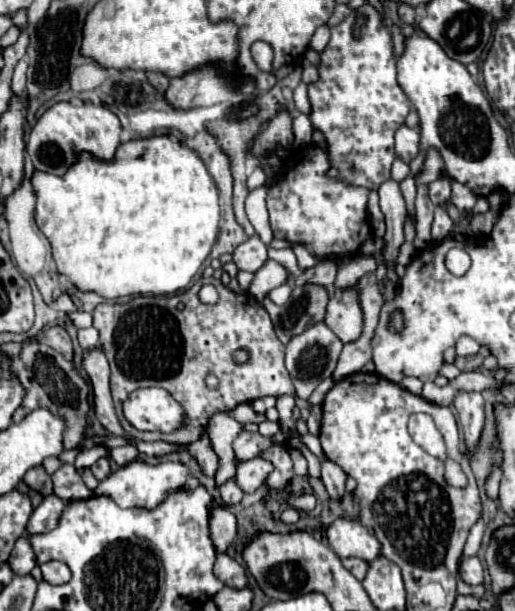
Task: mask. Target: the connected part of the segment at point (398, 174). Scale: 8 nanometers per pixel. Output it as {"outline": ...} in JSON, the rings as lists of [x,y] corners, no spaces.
{"outline":[[[396,158],[396,162],[392,164],[392,178],[394,178],[396,182],[402,182],[406,176],[410,176],[408,164],[404,164],[400,158]]]}

